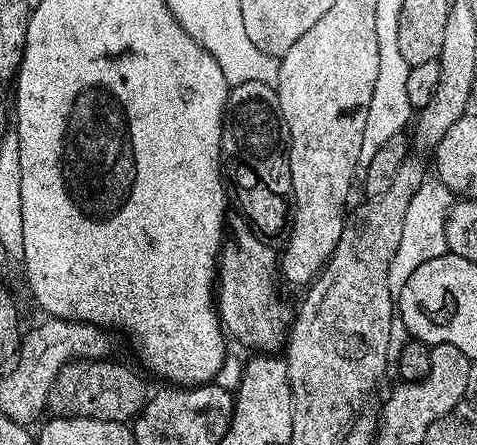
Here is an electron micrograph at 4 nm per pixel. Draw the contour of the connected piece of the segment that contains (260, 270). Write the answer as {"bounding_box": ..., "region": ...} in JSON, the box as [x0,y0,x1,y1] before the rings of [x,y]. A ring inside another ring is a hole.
{"bounding_box":[215,222,294,353],"region":[[[247,222],[231,224],[230,234],[225,238],[218,260],[218,278],[215,286],[216,313],[220,317],[221,328],[232,335],[244,347],[253,347],[256,353],[276,353],[287,344],[288,332],[294,318],[293,308],[280,300],[278,283],[278,251],[271,247]]]}

